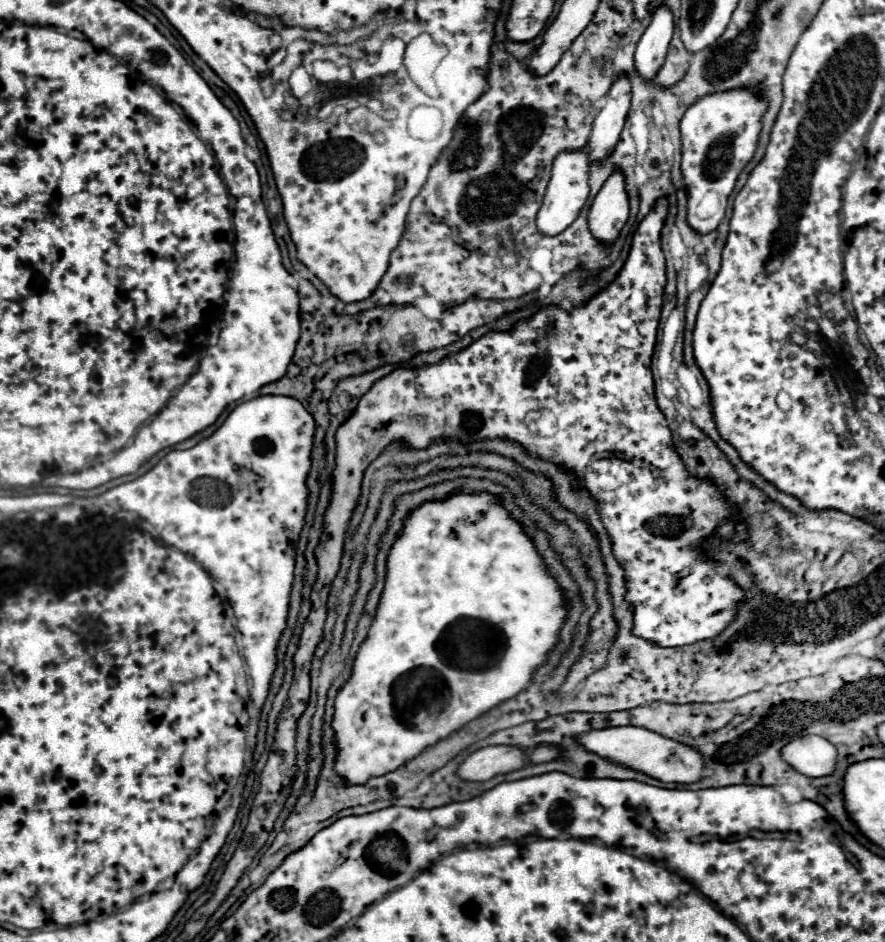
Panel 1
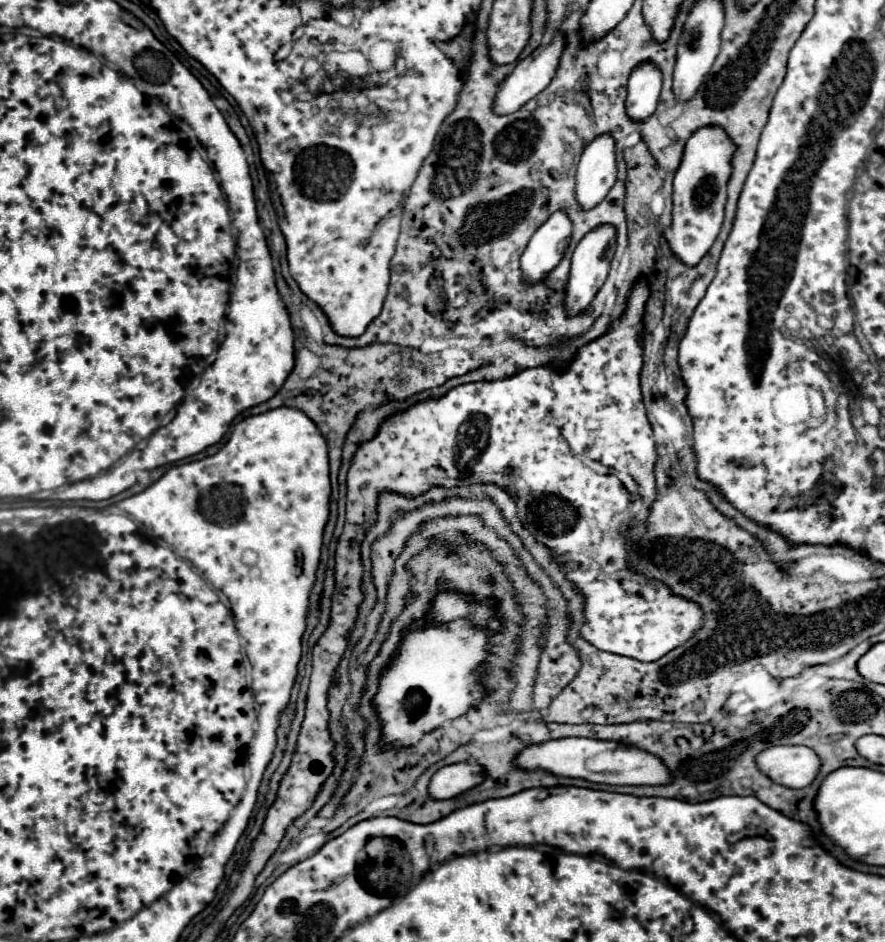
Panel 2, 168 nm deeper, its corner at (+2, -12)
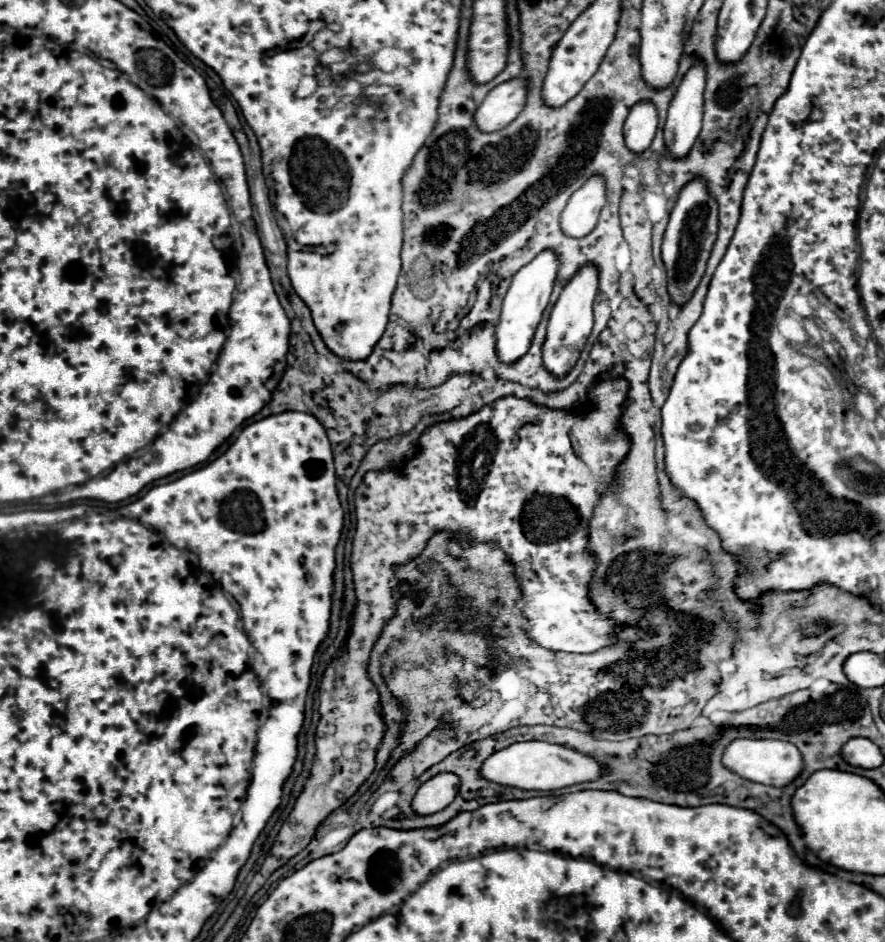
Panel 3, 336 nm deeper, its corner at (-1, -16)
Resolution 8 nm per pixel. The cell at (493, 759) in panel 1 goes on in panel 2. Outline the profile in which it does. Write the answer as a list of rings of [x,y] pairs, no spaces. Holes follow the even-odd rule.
[[[475,764],[443,766],[429,784],[429,796],[435,800],[455,798],[479,784],[479,768]]]

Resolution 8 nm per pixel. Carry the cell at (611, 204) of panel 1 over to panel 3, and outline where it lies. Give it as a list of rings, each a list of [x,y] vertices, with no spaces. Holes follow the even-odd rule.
[[[584,266],[566,286],[564,292],[560,294],[558,302],[554,304],[550,318],[548,318],[548,330],[546,330],[546,340],[542,344],[542,362],[544,368],[556,376],[562,378],[570,368],[580,358],[580,352],[586,346],[586,340],[592,332],[592,302],[598,292],[598,270],[594,266]]]

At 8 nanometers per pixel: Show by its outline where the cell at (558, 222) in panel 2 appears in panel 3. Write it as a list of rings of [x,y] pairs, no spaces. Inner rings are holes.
[[[544,250],[540,252],[530,264],[526,264],[522,270],[518,270],[512,278],[512,284],[506,292],[504,304],[502,304],[502,316],[500,322],[496,326],[496,354],[498,360],[502,364],[514,364],[518,362],[530,348],[536,326],[540,324],[542,312],[548,304],[554,280],[556,280],[556,272],[558,272],[558,258],[554,252]]]

